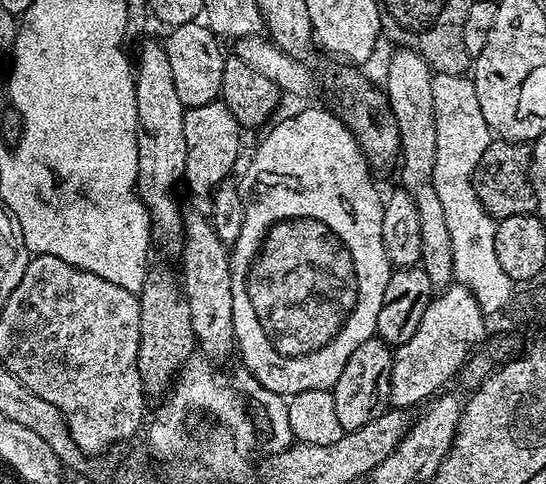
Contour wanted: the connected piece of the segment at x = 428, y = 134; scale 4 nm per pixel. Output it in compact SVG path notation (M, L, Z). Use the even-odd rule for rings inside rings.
M400 46L388 60L388 77L382 83L383 91L396 119L400 131L400 180L403 191L409 192L418 210L418 222L422 226L422 258L420 264L430 278L433 286L447 286L453 283L452 251L450 250L450 230L446 230L446 218L442 215L442 205L438 202L438 194L434 191L434 150L436 149L436 123L432 110L432 77L434 75L428 63L414 50Z

